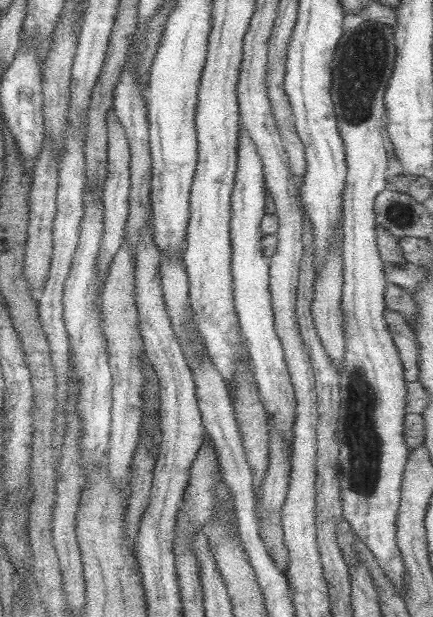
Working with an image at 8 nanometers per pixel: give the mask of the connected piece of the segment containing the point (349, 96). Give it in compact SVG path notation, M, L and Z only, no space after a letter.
M363 20L354 29L343 30L336 44L331 61L331 84L329 94L336 116L336 127L344 147L346 177L341 194L341 250L342 280L340 309L344 317L343 337L345 339L344 357L339 373L339 411L337 464L339 465L339 496L343 520L348 523L356 537L370 550L378 567L386 579L403 597L404 567L395 540L395 517L399 504L399 487L409 449L403 440L404 398L406 393L403 369L390 332L383 318L385 310L384 290L388 283L383 275L383 262L375 244L373 203L376 195L384 190L387 178L384 177L388 165L388 153L384 148L387 140L385 129L380 127L383 95L388 78L392 73L394 45L393 28L387 25Z

